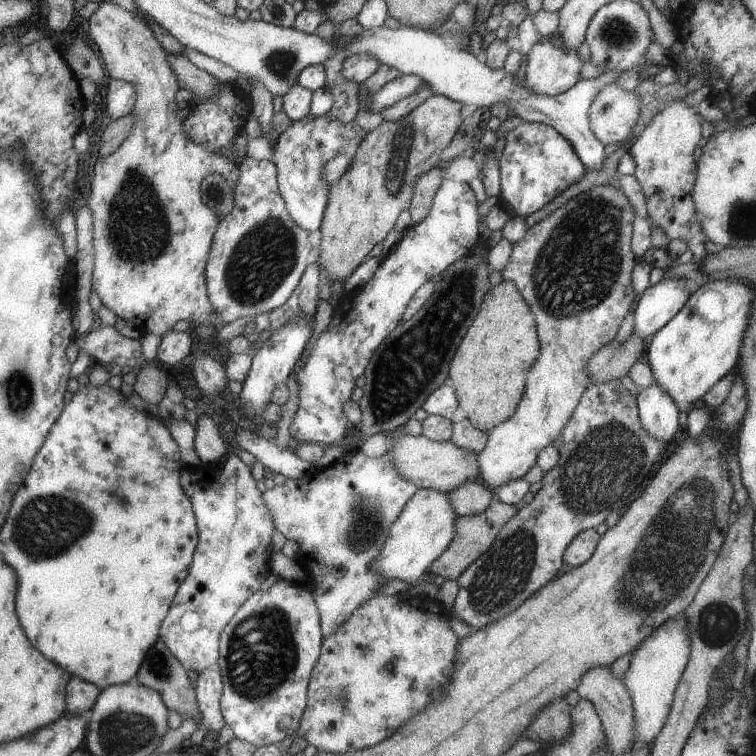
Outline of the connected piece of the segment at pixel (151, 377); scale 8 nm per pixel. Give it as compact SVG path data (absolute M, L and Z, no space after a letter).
M146 362L136 370L132 391L147 404L157 404L167 388L167 374Z

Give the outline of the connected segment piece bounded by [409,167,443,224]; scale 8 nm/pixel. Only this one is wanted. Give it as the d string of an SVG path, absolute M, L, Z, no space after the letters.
M438 167L427 170L424 174L421 174L421 177L417 178L412 191L412 206L409 206L411 224L421 223L421 220L428 216L432 197L435 190L438 190L438 187L442 184L442 180L441 169Z

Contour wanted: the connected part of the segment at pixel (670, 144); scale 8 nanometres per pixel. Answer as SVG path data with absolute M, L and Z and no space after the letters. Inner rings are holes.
M683 99L669 100L668 103L651 118L651 121L628 149L634 161L633 177L638 181L646 197L647 217L652 227L659 227L667 239L683 239L693 254L692 259L699 264L705 254L703 240L705 234L695 218L695 208L691 200L695 162L693 150L701 138L699 116L689 108Z

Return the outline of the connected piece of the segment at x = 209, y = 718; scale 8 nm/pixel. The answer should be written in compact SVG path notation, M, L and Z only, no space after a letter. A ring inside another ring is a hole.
M214 665L199 672L195 686L196 702L201 716L197 724L205 733L218 732L224 725L224 717L220 710L220 698L223 696L220 670Z

